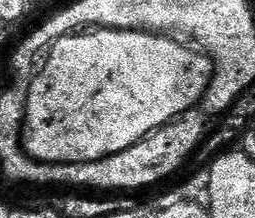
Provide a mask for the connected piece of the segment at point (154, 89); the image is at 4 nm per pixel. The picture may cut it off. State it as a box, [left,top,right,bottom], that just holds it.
[23,29,215,163]

